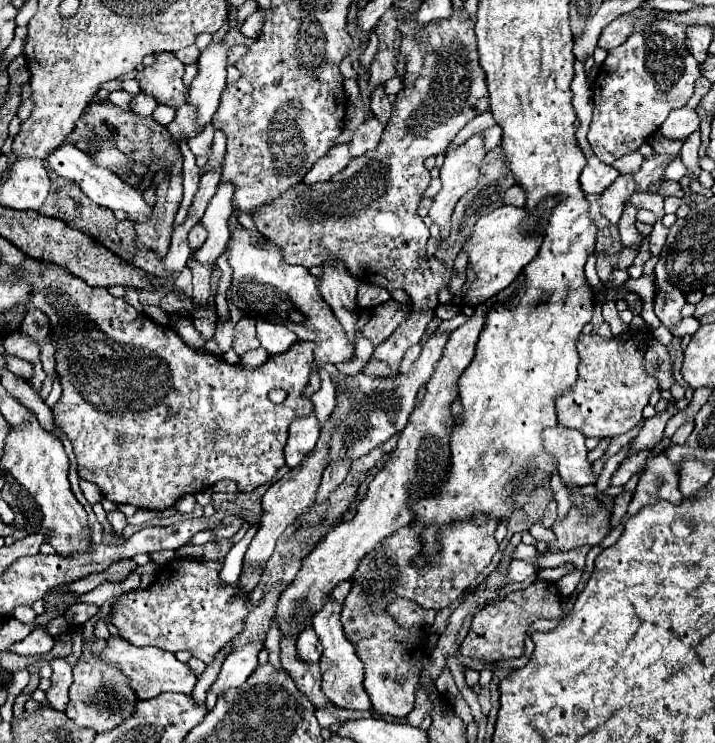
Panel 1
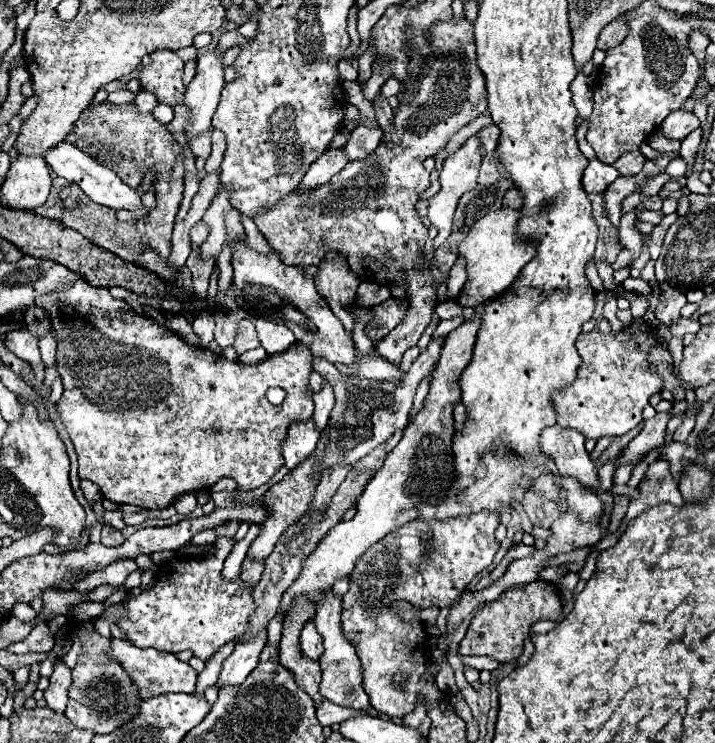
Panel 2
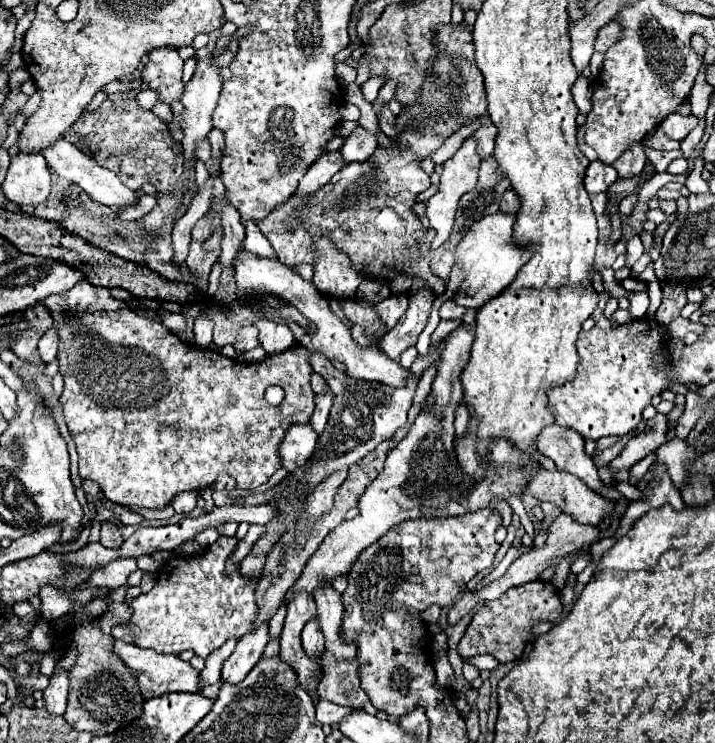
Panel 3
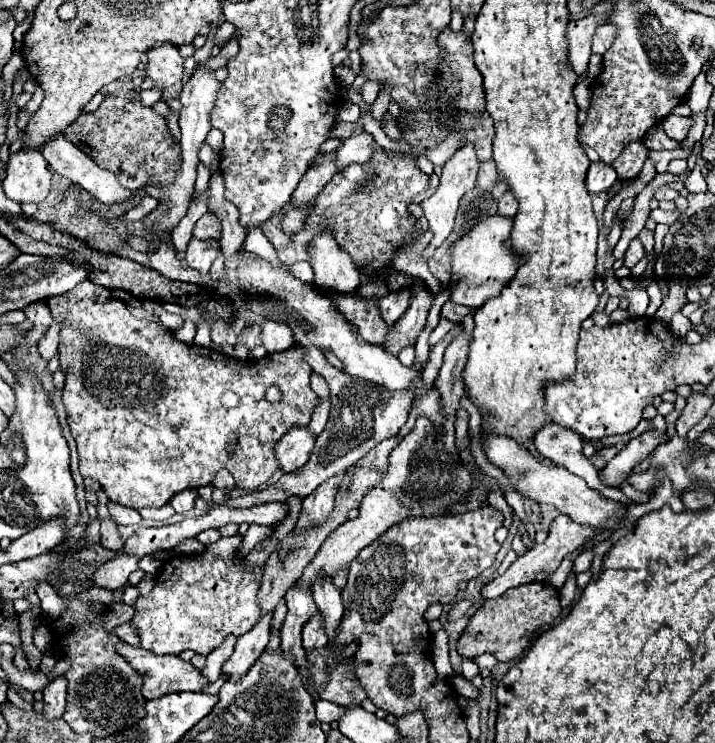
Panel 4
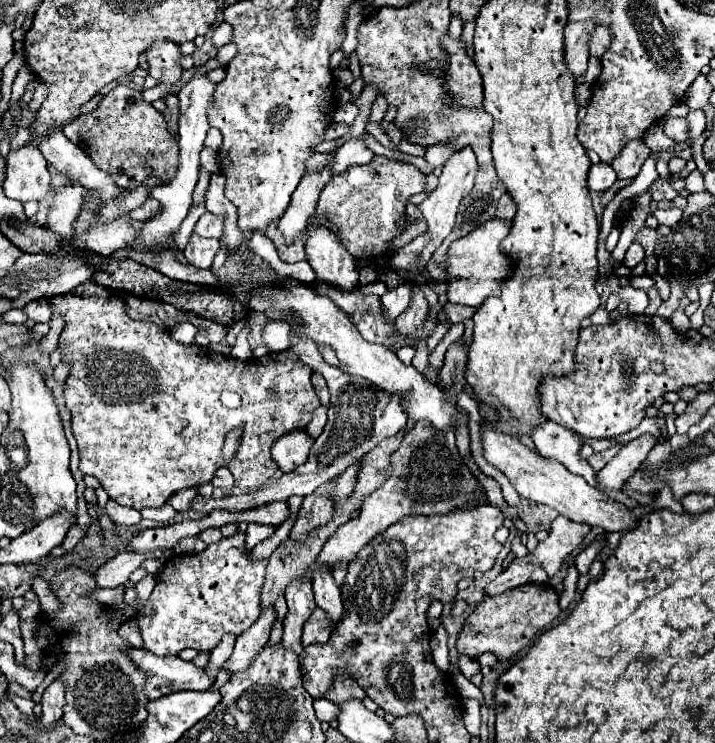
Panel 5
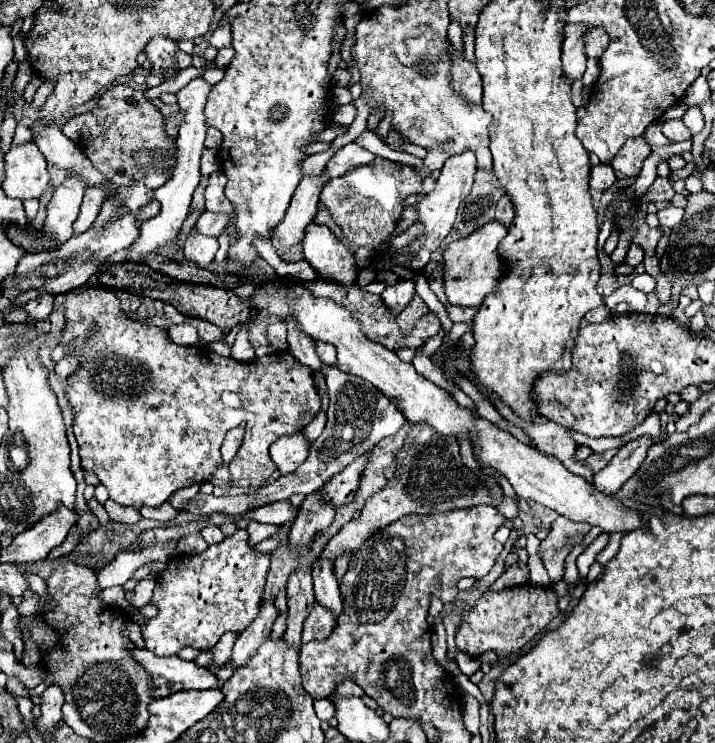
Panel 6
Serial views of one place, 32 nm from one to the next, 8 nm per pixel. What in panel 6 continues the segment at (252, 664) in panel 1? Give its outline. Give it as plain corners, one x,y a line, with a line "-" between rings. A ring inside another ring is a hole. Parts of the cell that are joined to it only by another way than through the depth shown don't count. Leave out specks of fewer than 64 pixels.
262,600
258,616
252,620
252,624
238,636
234,650
232,650
232,664
234,668
240,668
246,664
246,660
256,652
256,648
270,636
272,624
278,616
278,608
274,600

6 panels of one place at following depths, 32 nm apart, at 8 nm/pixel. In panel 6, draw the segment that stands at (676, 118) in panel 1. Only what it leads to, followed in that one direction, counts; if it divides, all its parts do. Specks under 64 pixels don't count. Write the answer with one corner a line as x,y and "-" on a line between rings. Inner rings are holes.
666,120
664,126
662,126
662,132
672,142
684,142
684,140
692,138
690,130
684,126
682,120

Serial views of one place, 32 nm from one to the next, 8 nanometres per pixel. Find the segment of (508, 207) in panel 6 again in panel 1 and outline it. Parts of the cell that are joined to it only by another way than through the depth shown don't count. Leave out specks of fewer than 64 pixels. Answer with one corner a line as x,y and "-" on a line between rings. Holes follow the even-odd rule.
512,186
512,188
508,188
508,192
504,194
504,204
522,208
524,202
526,202
526,196
524,196
524,192
522,192
520,186

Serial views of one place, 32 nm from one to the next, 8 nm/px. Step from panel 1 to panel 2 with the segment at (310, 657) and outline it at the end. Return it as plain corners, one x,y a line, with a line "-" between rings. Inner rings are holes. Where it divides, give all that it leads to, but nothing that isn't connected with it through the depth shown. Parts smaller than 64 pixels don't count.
308,622
304,626
302,636
300,636
300,650
304,652
304,656
308,656
312,660
318,660
320,654
324,652
322,636
316,632
316,624
314,622

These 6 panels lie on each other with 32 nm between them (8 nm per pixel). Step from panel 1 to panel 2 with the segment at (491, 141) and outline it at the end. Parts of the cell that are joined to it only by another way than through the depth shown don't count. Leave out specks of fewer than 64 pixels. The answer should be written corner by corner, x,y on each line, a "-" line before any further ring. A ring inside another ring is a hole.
492,124
492,126
486,126
486,128
482,128
476,136
478,136
478,140
480,140
480,152
486,156
486,154
492,154
494,152
494,148
496,148
496,142
498,142
498,134
500,134
500,130

